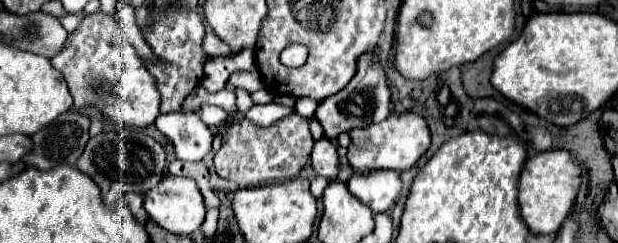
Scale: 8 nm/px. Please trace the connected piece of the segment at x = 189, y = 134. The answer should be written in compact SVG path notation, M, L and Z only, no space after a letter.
M172 112L162 116L160 130L174 144L178 160L196 162L212 150L212 132L198 114Z

